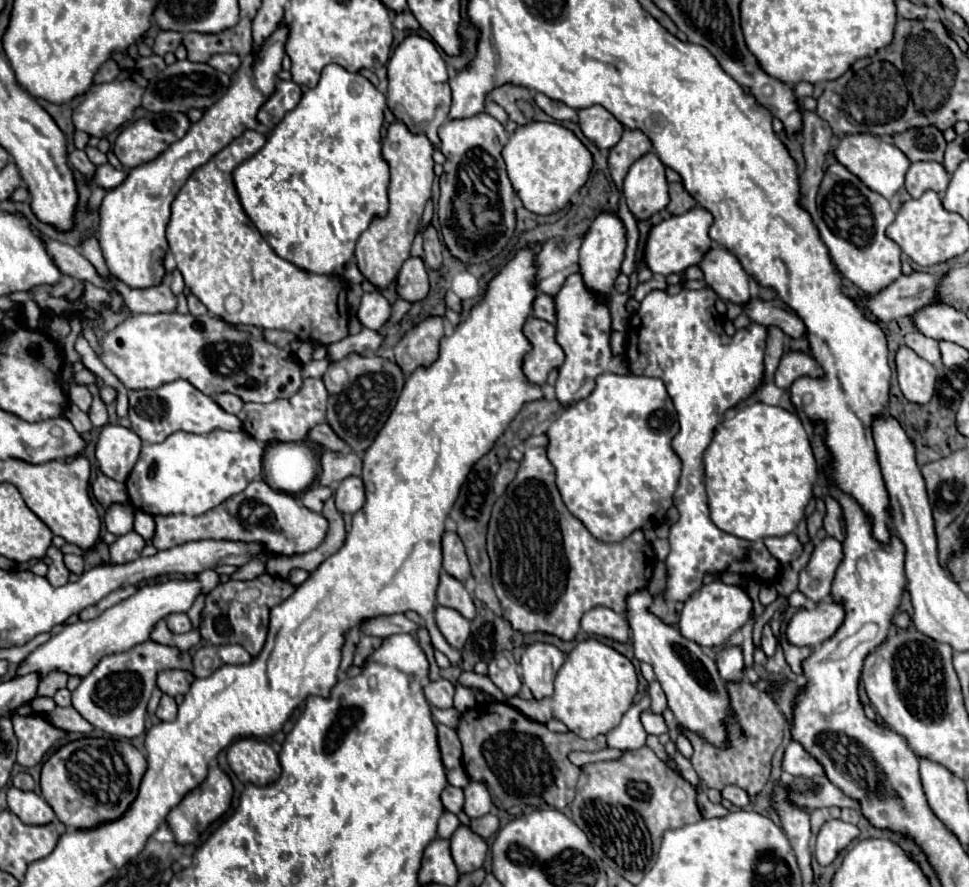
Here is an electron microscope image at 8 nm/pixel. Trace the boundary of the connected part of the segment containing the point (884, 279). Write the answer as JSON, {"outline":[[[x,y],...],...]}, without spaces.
{"outline":[[[833,163],[827,169],[817,193],[815,225],[841,275],[867,295],[881,293],[881,289],[887,289],[901,275],[901,249],[885,235],[885,229],[893,219],[895,211],[889,201],[865,187],[861,179],[841,163]]]}

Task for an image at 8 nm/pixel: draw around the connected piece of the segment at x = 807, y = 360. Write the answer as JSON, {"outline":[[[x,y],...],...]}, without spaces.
{"outline":[[[785,351],[785,355],[781,357],[781,363],[775,371],[775,385],[783,387],[783,389],[789,389],[789,385],[797,377],[803,377],[803,375],[817,377],[817,375],[821,375],[821,367],[807,353]]]}

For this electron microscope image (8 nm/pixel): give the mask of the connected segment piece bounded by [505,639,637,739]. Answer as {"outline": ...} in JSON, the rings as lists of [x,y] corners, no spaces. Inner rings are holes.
{"outline":[[[597,639],[581,641],[567,655],[555,679],[555,693],[545,701],[527,701],[521,697],[507,697],[505,701],[521,711],[525,717],[547,723],[551,717],[561,719],[573,733],[583,739],[593,739],[619,725],[623,713],[631,707],[637,693],[637,671],[633,663],[617,653],[613,647]]]}

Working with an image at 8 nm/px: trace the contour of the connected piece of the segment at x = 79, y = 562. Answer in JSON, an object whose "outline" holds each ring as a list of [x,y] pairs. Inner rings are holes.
{"outline":[[[65,555],[65,565],[67,565],[67,569],[71,571],[71,573],[77,573],[77,575],[81,575],[83,573],[83,557],[81,555]]]}

